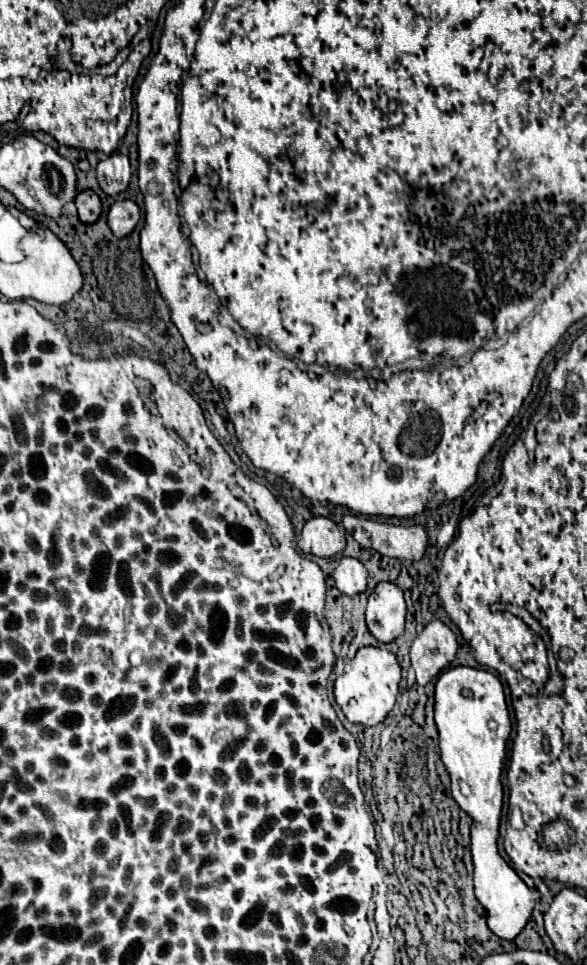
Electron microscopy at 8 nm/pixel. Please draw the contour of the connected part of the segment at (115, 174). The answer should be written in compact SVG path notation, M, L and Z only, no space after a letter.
M112 153L96 167L96 177L106 195L118 195L128 187L130 181L130 161L124 153Z

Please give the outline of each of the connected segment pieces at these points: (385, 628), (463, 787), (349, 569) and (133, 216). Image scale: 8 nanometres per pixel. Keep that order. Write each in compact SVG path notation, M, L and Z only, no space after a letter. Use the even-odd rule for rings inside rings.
M378 583L366 605L368 631L380 643L390 643L404 633L404 617L406 603L402 589L394 583Z
M450 667L446 669L436 681L436 695L434 695L434 721L440 733L440 757L446 765L450 779L452 779L452 797L472 817L470 837L472 837L472 861L474 861L474 891L476 899L484 905L488 913L488 927L500 939L514 939L530 919L534 909L534 895L528 885L516 875L516 871L500 857L498 853L498 825L502 813L502 783L500 781L503 763L507 756L507 741L510 737L510 717L506 709L506 699L502 683L490 671L474 669L474 667ZM462 689L470 689L472 697L462 697Z
M342 557L338 567L334 569L332 577L334 577L336 587L340 589L340 593L344 593L344 595L358 595L358 593L362 593L366 589L368 571L358 559Z
M122 199L110 205L108 225L116 237L126 237L136 227L138 219L140 219L140 209L134 201Z

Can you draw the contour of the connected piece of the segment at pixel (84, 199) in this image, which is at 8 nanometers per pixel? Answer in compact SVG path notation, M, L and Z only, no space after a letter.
M86 189L76 195L76 207L78 207L78 217L82 223L94 223L100 217L100 199L94 191Z

